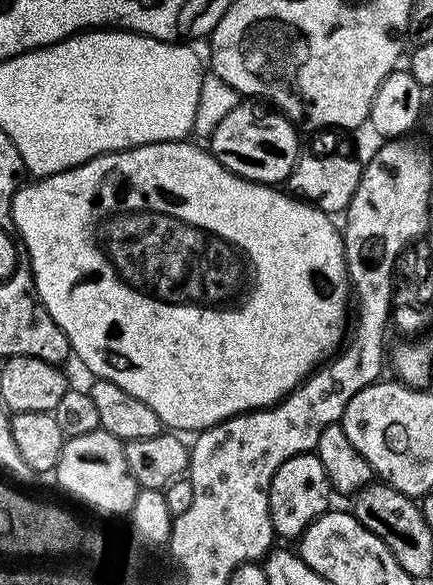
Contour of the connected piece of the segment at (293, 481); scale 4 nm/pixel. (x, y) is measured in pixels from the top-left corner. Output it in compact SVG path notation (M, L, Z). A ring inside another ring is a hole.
M303 452L278 466L268 491L268 509L272 519L272 530L277 537L295 541L316 521L329 511L328 499L334 496L332 483L328 481L326 470L319 456Z

